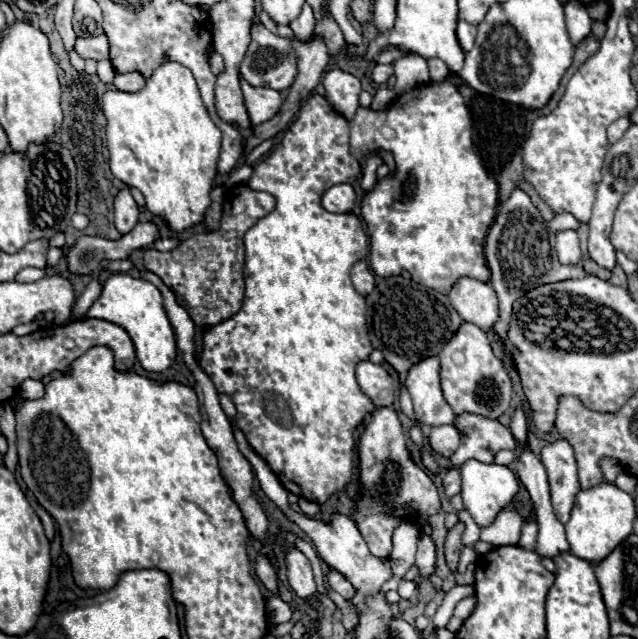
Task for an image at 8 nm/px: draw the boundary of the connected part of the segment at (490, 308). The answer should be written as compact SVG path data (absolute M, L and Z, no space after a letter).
M460 278L448 292L448 298L466 322L472 322L482 330L492 328L498 320L498 296L488 282Z

